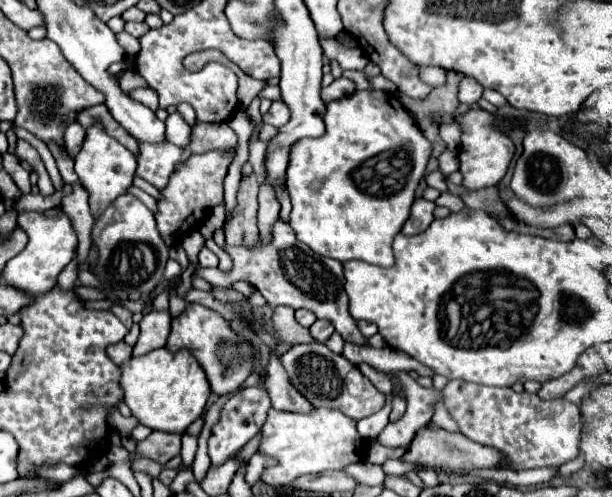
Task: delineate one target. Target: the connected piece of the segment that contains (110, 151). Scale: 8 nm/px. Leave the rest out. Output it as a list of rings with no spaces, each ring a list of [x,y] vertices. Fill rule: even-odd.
[[[94,125],[92,129],[86,131],[86,141],[82,151],[76,155],[74,159],[76,163],[76,173],[80,177],[82,187],[90,193],[88,203],[90,203],[90,213],[92,217],[100,217],[100,213],[104,213],[104,209],[108,209],[108,205],[112,205],[112,201],[118,195],[128,193],[128,189],[134,185],[134,177],[136,177],[136,157],[124,149],[124,145],[120,145],[116,139],[108,137],[100,125]]]

